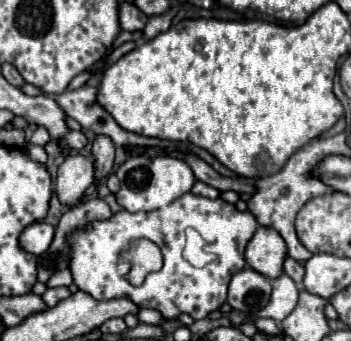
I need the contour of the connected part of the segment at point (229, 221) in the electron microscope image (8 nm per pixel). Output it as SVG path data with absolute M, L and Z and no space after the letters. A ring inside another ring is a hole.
M184 194L170 206L154 212L126 212L120 210L108 220L92 222L84 228L78 228L68 236L68 258L70 272L74 284L94 296L96 300L112 300L120 296L130 296L140 308L156 308L162 312L166 320L178 318L178 314L186 312L194 320L206 318L206 314L218 310L226 302L226 290L232 274L244 268L244 248L248 240L256 232L256 218L246 210L238 212L232 204L222 198L210 200L196 194ZM192 226L204 238L204 252L214 256L214 262L204 268L194 268L186 258L182 258L184 250L184 230ZM136 238L148 238L154 242L164 256L162 270L148 274L142 286L132 286L126 280L128 264L120 260L120 254L128 250L130 242Z

